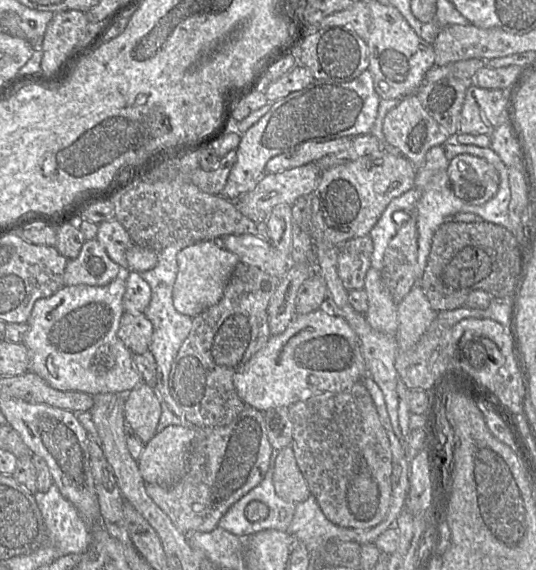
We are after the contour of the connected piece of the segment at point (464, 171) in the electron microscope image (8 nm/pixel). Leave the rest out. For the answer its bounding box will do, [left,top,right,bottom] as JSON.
[447,154,500,205]

